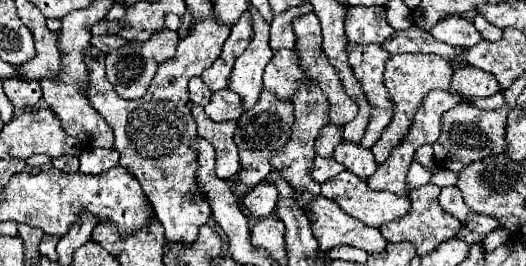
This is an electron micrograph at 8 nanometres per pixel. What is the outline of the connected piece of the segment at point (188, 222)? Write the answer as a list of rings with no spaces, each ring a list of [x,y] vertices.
[[[215,17],[203,19],[195,29],[179,41],[177,55],[159,65],[147,93],[141,99],[125,101],[121,99],[113,85],[105,77],[105,55],[93,45],[85,49],[85,63],[89,71],[89,81],[79,90],[84,90],[91,106],[101,114],[115,133],[115,149],[121,159],[119,165],[127,167],[141,183],[149,203],[155,209],[157,219],[165,227],[167,241],[193,243],[197,231],[211,217],[211,207],[205,197],[195,197],[195,171],[197,153],[191,149],[193,137],[197,137],[195,119],[191,117],[191,101],[187,93],[187,81],[209,69],[221,53],[225,39],[229,37],[229,27],[221,25]]]

